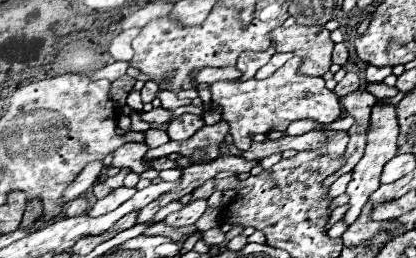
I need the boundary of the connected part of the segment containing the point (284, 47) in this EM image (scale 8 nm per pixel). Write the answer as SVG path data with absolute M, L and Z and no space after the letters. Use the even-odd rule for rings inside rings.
M277 27L271 37L275 39L277 51L291 51L303 59L301 73L311 77L323 77L331 67L331 51L333 41L329 39L329 31L323 27Z

